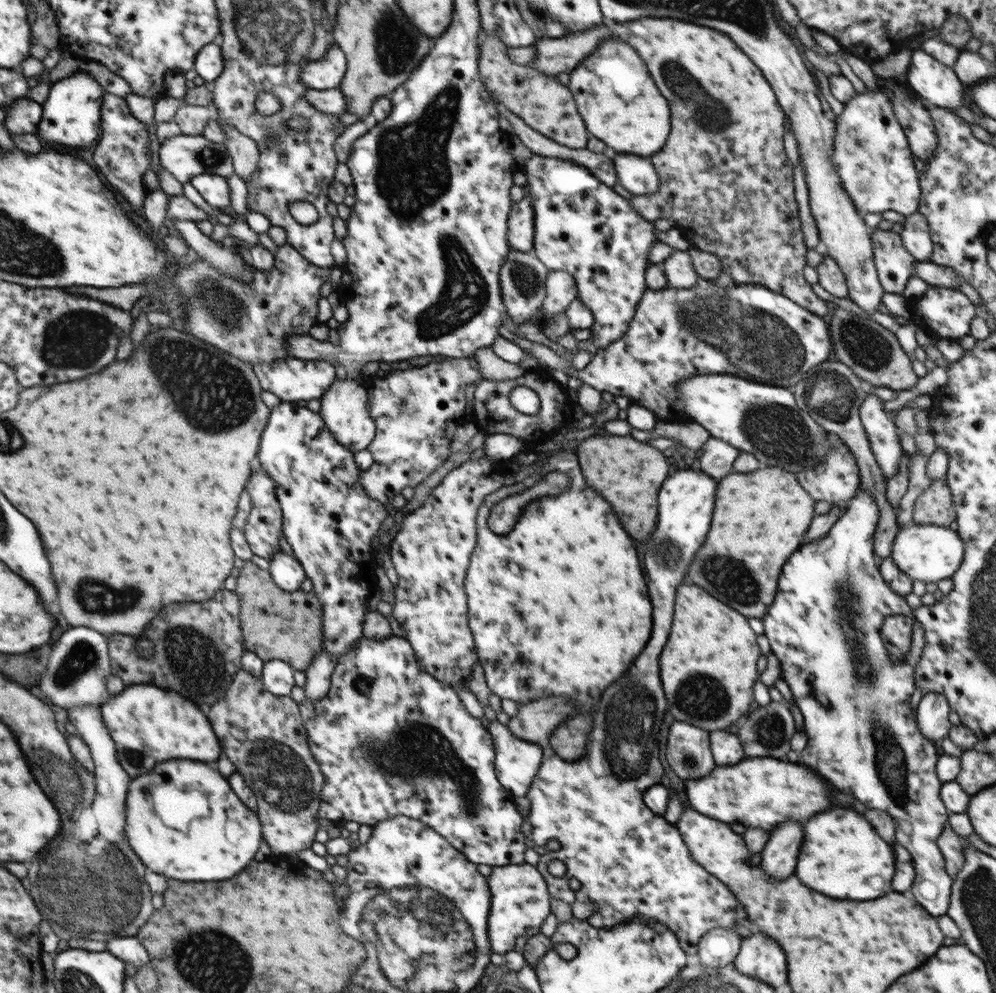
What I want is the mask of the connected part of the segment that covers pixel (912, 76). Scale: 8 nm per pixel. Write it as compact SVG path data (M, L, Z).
M921 48L913 50L906 84L928 105L948 110L968 106L965 86L952 67L936 61Z

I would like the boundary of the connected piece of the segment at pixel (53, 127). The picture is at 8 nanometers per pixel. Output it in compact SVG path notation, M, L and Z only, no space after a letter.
M79 69L72 75L65 77L51 84L48 96L42 105L43 115L38 123L38 136L42 136L46 140L46 144L62 144L62 146L70 146L70 148L88 148L94 146L102 133L102 112L104 104L104 86L100 86L100 82L90 74L84 74Z

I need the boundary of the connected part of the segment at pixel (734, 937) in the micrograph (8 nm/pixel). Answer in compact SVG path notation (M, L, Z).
M726 928L709 930L698 945L699 963L713 969L728 966L735 961L741 944L742 936L736 930Z

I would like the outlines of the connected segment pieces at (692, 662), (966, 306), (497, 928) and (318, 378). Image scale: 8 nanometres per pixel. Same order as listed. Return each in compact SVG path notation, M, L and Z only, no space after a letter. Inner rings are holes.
M680 586L676 590L672 630L660 656L660 680L666 692L668 712L672 712L676 720L700 726L704 730L726 730L726 726L736 722L740 716L749 714L750 706L754 704L752 686L759 678L756 662L760 654L756 632L748 626L748 620L740 612L728 608L698 586Z
M932 285L919 299L918 314L939 339L959 341L970 335L976 308L962 292Z
M516 864L493 867L487 877L487 884L492 892L490 915L488 915L488 942L494 953L505 955L514 950L516 938L526 938L540 933L544 920L551 913L550 893L544 876L531 864Z
M284 357L272 361L254 363L253 370L258 377L262 390L268 390L280 398L281 402L295 403L300 400L320 400L330 387L335 374L334 365L324 359L300 360Z

